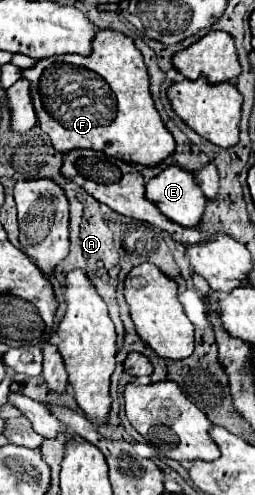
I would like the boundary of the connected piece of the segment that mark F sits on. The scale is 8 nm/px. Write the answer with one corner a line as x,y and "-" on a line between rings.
98,29
90,55
68,53
38,59
34,67
22,69
22,79
30,83
30,99
38,117
38,125
50,137
52,147
60,153
70,149
96,149
128,163
156,165
174,151
174,137
164,127
148,91
150,81
142,53
134,47
132,37
120,31

